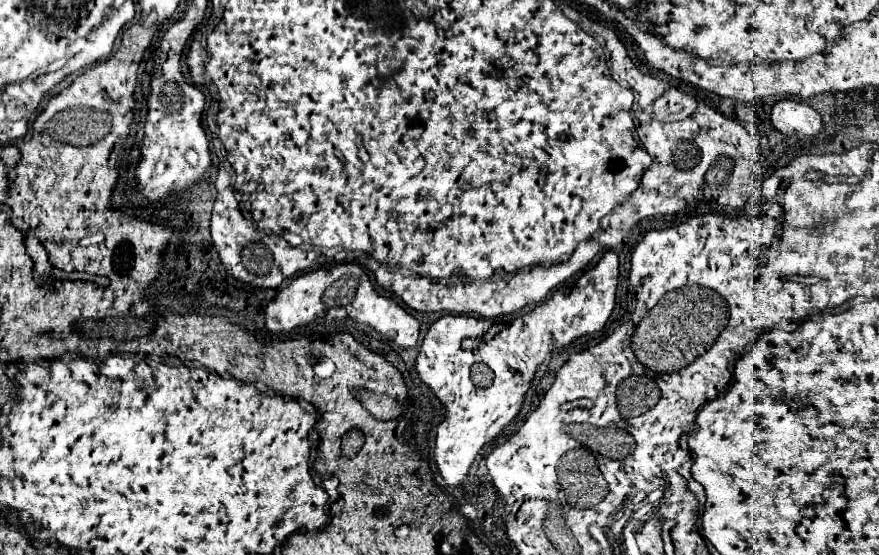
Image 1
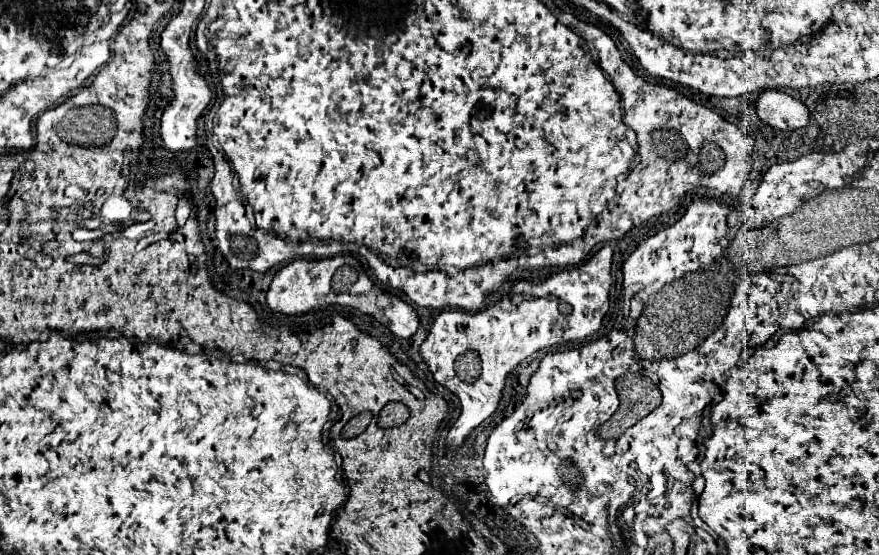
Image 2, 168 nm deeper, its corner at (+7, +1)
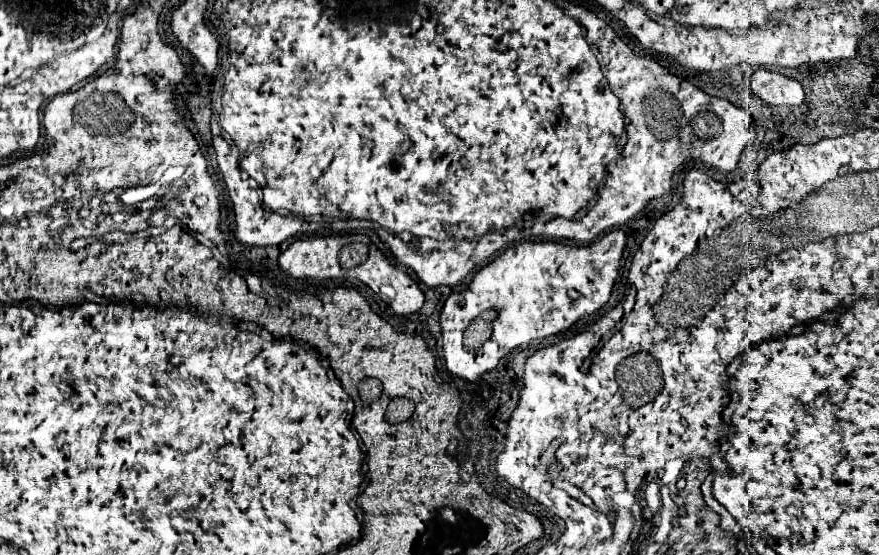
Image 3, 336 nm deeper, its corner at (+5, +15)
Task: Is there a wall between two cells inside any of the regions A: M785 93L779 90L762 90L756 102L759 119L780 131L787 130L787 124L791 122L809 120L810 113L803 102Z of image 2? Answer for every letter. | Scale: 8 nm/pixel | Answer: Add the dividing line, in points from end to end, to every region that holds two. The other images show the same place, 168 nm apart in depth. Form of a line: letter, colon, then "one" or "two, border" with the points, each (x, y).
A: one

